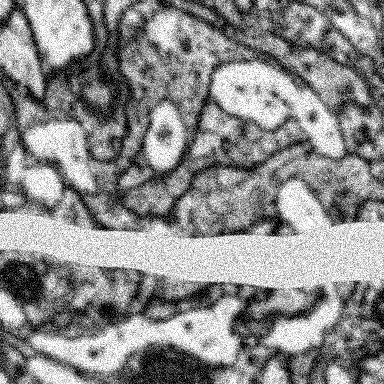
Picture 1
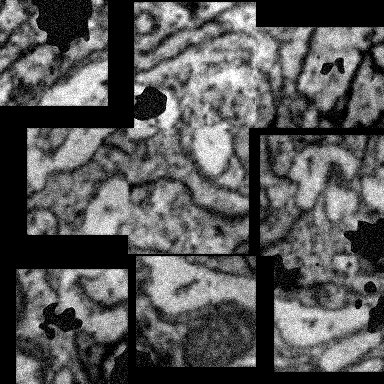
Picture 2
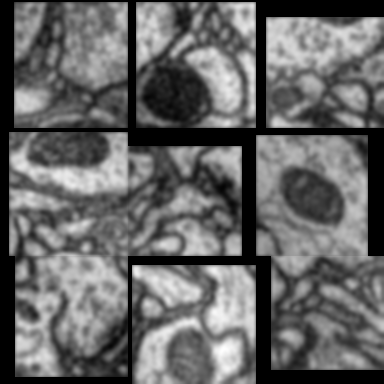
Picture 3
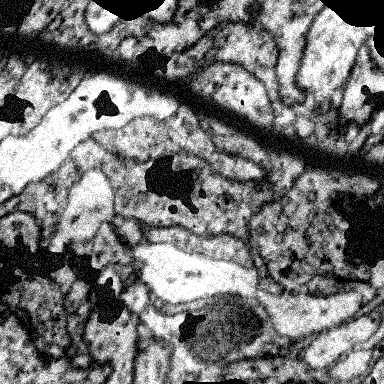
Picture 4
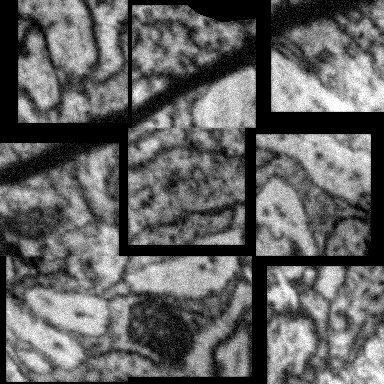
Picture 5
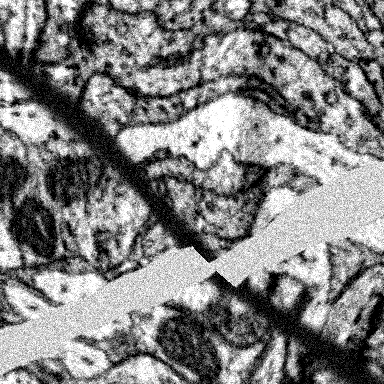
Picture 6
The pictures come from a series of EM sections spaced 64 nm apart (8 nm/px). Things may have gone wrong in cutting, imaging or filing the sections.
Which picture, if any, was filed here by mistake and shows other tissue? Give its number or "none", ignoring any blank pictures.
3

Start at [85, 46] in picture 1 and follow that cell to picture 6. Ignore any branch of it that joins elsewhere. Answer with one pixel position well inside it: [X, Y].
[22, 7]

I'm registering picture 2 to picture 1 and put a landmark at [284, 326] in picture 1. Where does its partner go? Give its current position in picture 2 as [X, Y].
[114, 318]

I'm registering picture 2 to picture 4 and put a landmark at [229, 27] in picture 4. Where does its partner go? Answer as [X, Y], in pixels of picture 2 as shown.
[240, 6]

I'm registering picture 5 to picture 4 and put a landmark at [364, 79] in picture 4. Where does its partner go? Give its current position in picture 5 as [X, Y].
[37, 67]

